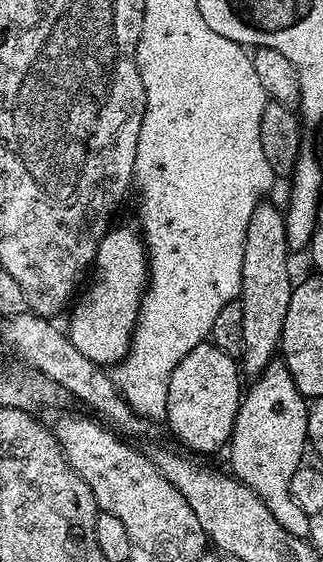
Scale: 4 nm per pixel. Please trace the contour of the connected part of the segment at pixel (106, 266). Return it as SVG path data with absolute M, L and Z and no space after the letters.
M109 228L102 239L87 282L88 290L86 285L71 306L72 318L66 324L70 343L74 343L74 347L86 355L86 359L101 367L115 366L124 360L132 348L132 332L136 329L140 314L140 301L148 287L148 250L143 236L135 228L116 228Z

